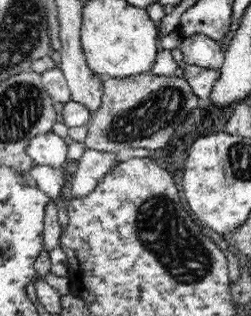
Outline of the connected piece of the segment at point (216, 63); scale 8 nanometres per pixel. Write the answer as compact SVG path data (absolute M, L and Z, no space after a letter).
M195 34L183 37L179 48L184 55L185 63L207 69L221 70L225 54L217 40L203 34Z

